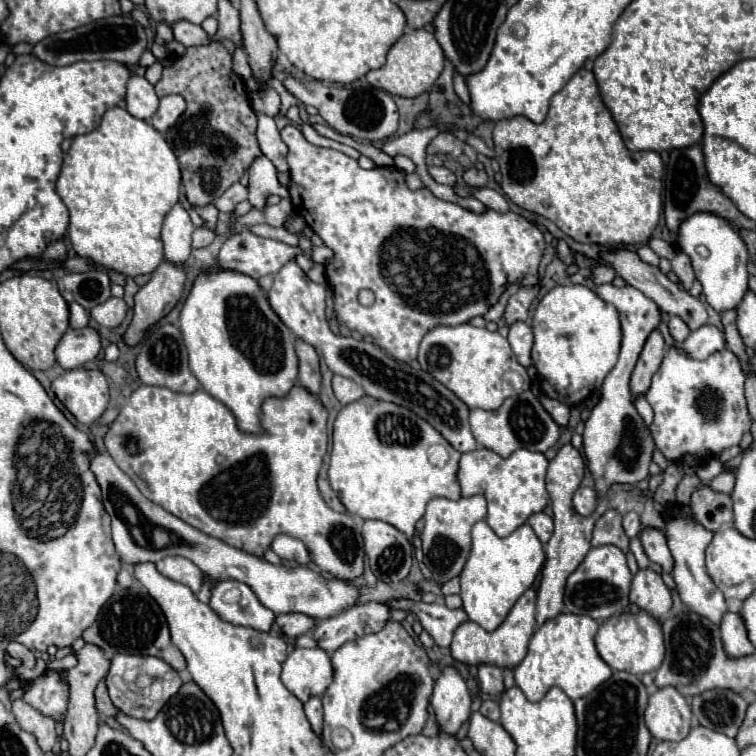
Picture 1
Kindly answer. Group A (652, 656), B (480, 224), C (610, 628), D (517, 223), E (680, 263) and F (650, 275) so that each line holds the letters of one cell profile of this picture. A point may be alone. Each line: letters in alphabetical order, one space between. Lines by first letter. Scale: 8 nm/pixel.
A C
B D
E
F

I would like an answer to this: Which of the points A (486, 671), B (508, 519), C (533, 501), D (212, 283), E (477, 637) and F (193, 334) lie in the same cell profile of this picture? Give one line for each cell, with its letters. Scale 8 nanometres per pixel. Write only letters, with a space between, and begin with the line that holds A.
A
B C
D F
E

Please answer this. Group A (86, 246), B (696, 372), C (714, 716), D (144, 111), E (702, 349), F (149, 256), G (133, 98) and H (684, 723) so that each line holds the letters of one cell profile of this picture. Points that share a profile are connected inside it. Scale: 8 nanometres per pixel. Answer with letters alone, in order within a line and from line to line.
A F
B
C
D G
E
H

